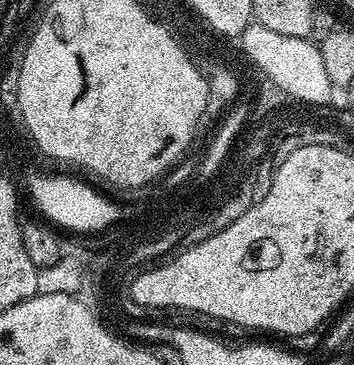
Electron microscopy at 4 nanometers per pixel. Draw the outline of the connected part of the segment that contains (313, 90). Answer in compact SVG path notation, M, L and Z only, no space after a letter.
M257 25L253 31L247 32L247 48L252 59L256 59L256 63L268 71L270 81L284 89L289 100L314 105L326 102L334 94L330 77L326 77L326 65L322 62L320 48L311 38L286 37L283 33L273 33L271 29L266 29L266 25Z

